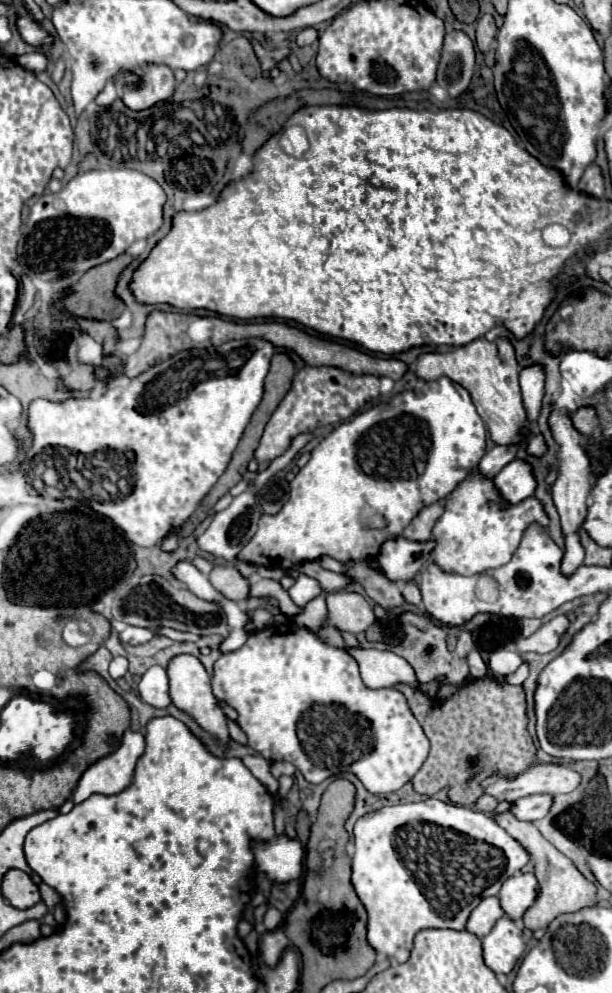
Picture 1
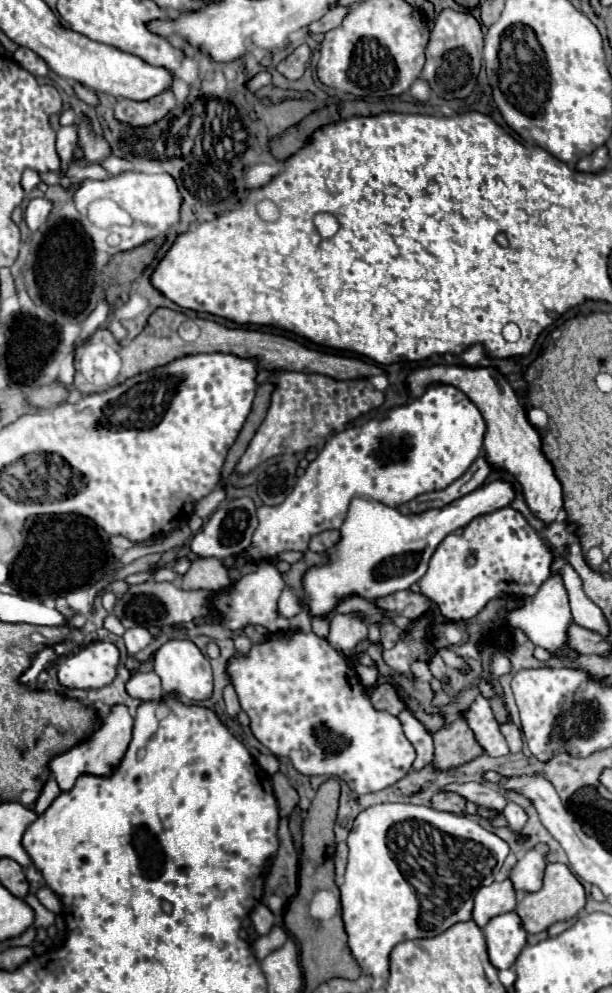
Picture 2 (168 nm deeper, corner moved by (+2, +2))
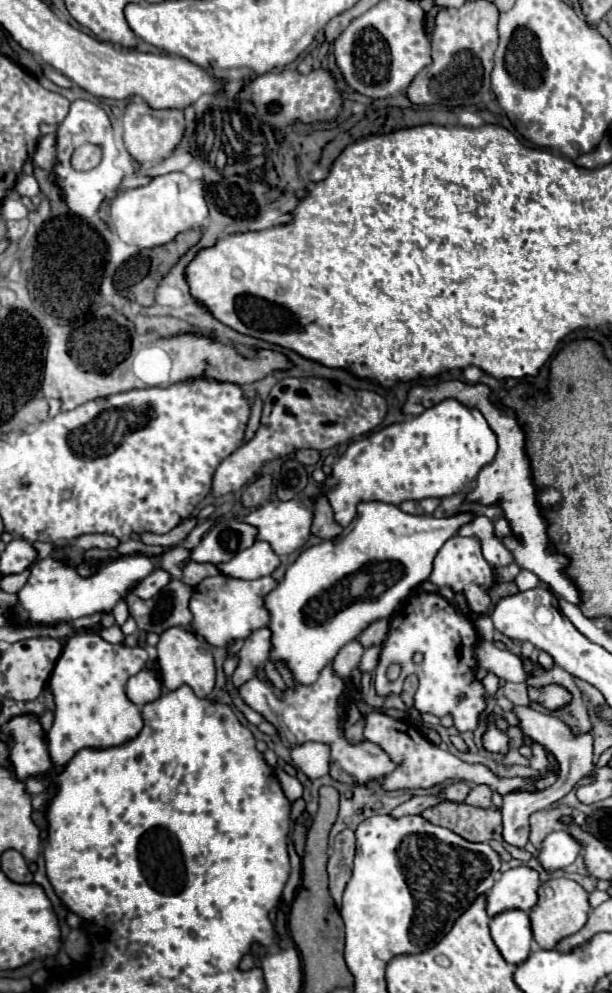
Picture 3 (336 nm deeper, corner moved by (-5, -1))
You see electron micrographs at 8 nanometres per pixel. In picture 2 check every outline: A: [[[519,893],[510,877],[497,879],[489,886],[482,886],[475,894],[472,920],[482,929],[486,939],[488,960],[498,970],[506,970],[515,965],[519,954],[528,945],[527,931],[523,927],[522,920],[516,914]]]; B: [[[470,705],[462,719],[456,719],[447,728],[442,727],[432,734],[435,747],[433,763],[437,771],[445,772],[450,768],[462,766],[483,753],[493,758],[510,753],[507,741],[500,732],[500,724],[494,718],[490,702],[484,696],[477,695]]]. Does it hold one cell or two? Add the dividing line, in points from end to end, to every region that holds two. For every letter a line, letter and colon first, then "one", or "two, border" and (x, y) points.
A: two, border (515, 911), (499, 913), (481, 928)
B: two, border (464, 718), (474, 735), (476, 743), (483, 752)

